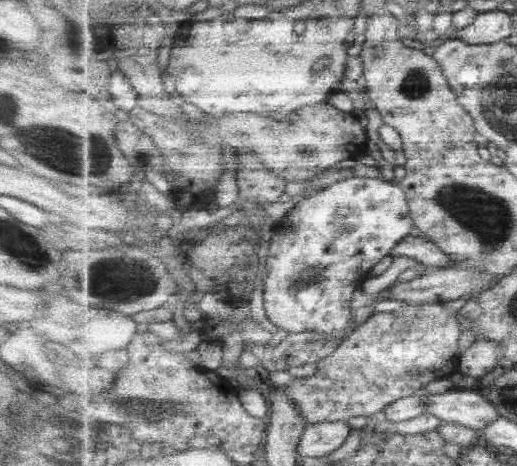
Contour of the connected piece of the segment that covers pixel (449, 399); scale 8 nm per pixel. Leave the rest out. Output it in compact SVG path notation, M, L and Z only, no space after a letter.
M451 389L422 397L428 404L428 413L442 421L456 422L479 432L500 417L496 404L477 390Z

